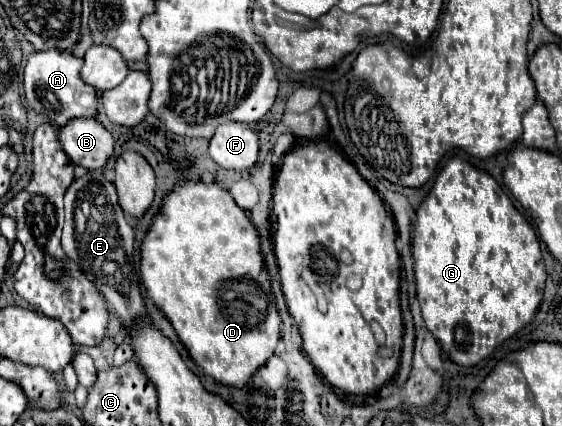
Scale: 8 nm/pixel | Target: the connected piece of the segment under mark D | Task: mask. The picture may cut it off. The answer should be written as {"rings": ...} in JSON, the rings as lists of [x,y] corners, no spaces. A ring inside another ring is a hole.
{"rings":[[[186,181],[184,185],[176,187],[162,203],[160,213],[154,217],[152,229],[146,233],[142,247],[140,247],[140,273],[142,283],[150,295],[150,299],[158,305],[158,309],[168,317],[174,325],[182,345],[188,349],[188,355],[194,363],[204,371],[204,375],[212,377],[214,381],[230,387],[242,389],[250,377],[256,373],[258,367],[266,365],[272,357],[276,343],[280,339],[280,315],[274,307],[274,295],[270,291],[268,269],[264,265],[264,257],[260,253],[260,237],[256,227],[246,217],[244,209],[236,205],[226,189],[218,183],[192,183]],[[228,279],[250,279],[262,287],[230,287],[228,297],[230,303],[218,301],[218,289]]]}

